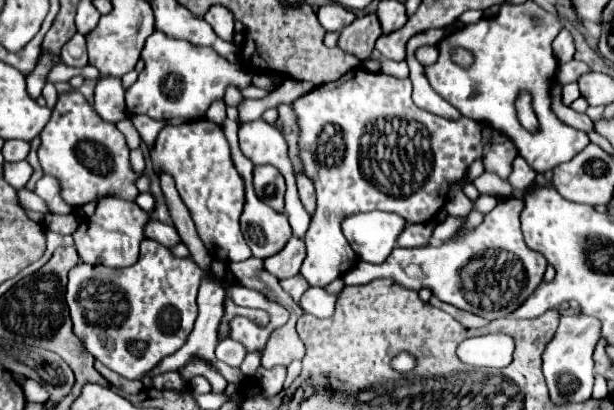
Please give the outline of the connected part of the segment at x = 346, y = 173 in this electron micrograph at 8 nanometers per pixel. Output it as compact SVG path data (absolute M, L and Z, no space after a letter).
M353 68L351 72L345 72L339 80L331 82L331 84L323 84L323 86L317 86L313 88L313 92L297 98L293 102L293 108L295 108L295 114L299 118L299 128L301 128L301 140L299 140L299 148L301 148L301 160L303 160L303 170L305 174L313 180L315 184L315 190L317 190L317 210L315 210L315 216L311 220L311 226L305 234L305 244L307 244L307 258L301 266L301 274L303 278L309 282L309 286L327 286L329 282L333 282L335 278L341 278L347 270L351 270L357 262L357 256L351 248L349 242L342 233L341 220L349 214L357 214L357 212L371 212L371 210L383 210L383 212L393 212L393 214L399 214L403 216L409 224L423 224L423 222L429 222L431 218L437 216L437 212L445 206L447 202L447 196L449 196L449 188L451 184L459 182L465 172L467 172L467 166L479 158L483 154L483 144L481 144L481 124L475 122L475 120L469 120L469 118L459 118L459 120L445 120L445 118L439 118L435 114L429 114L421 108L415 108L413 100L411 100L411 80L399 80L399 78L393 78L393 76L387 76L387 74L373 74L373 72L367 72L365 68Z

